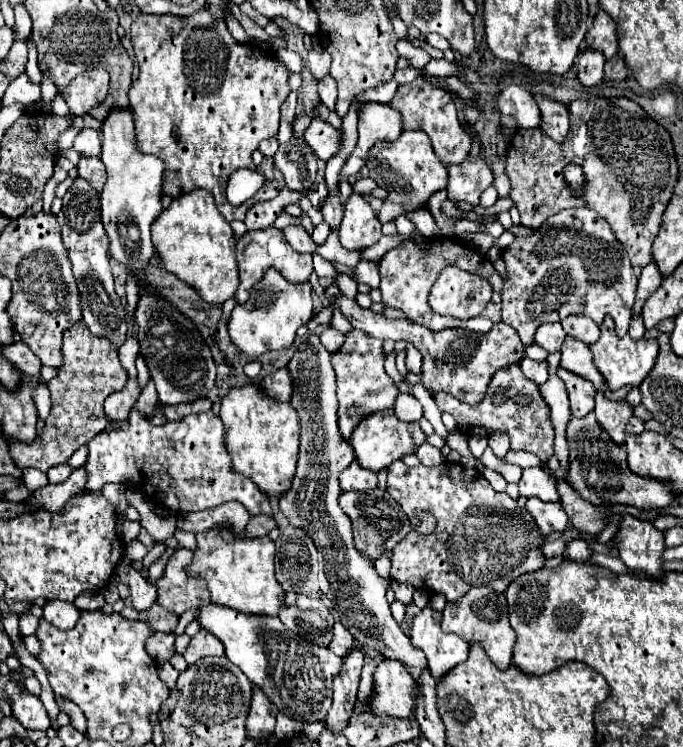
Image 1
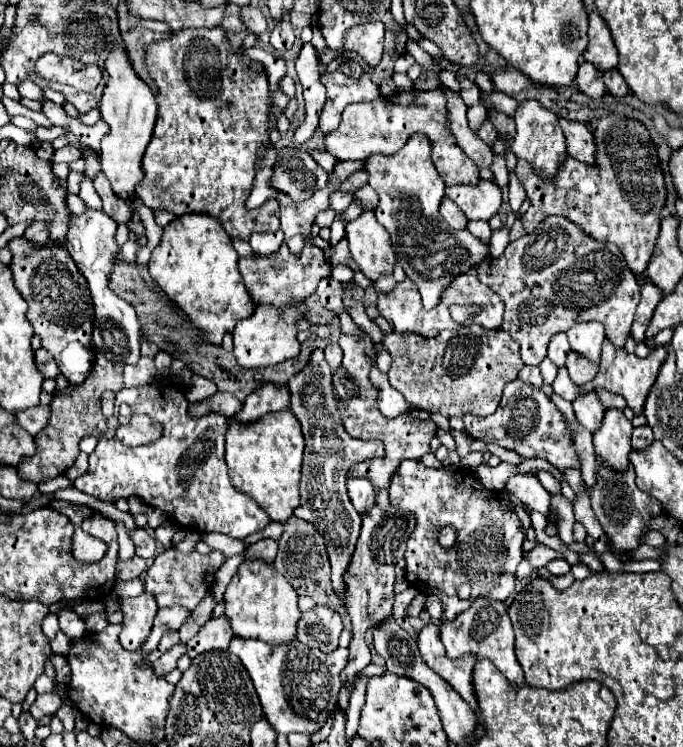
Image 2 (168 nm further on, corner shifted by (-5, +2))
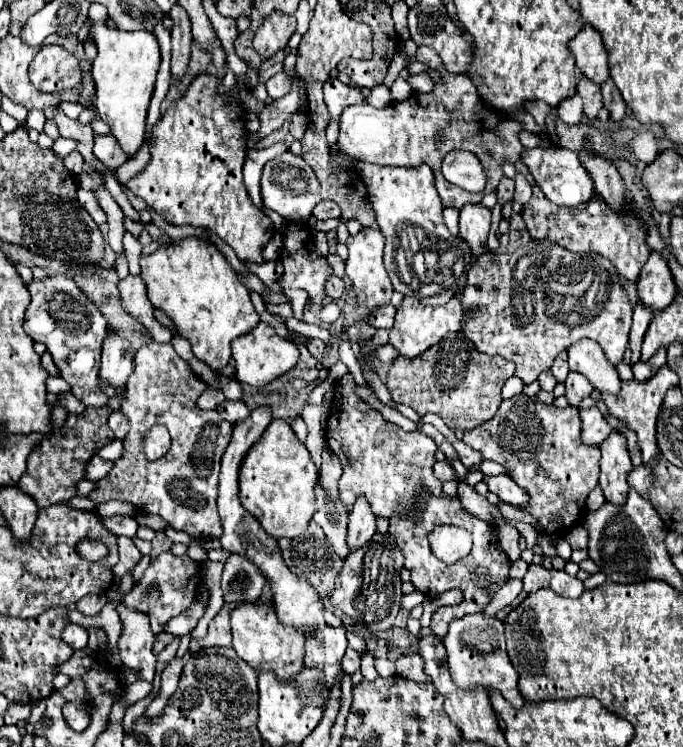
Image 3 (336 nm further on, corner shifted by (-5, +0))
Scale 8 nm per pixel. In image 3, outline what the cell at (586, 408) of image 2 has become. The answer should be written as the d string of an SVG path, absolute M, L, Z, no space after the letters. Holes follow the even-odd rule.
M597 408L581 410L581 436L587 446L601 446L609 438L613 428L605 422L603 414Z

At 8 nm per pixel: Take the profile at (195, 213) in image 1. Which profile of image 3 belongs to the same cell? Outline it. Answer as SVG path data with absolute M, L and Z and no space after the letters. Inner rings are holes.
M203 238L177 240L167 248L159 248L149 256L141 256L141 278L147 284L147 296L151 304L159 312L169 316L175 330L189 340L195 358L205 362L211 370L221 370L223 366L227 366L231 358L231 340L251 332L259 324L259 314L249 300L249 290L237 280L237 274L225 260L225 256Z

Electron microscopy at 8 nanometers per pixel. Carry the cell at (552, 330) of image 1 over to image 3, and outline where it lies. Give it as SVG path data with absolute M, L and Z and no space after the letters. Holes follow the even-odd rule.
M561 352L561 354L557 356L557 360L555 360L555 364L553 364L551 372L553 372L553 376L555 376L555 380L557 380L557 382L565 382L565 378L567 378L567 374L569 374L569 366L567 366L567 352Z

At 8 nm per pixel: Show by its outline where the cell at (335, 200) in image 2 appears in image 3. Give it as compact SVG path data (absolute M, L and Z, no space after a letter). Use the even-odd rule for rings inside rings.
M321 200L321 202L315 206L313 216L319 218L319 220L323 220L323 218L339 218L339 216L341 216L341 210L339 210L339 206L337 206L335 202L331 202L331 200Z

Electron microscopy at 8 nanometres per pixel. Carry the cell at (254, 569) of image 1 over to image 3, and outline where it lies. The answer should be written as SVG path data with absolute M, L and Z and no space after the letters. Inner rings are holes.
M243 602L231 612L231 628L233 628L233 650L239 658L243 658L255 672L273 672L279 682L289 684L297 678L303 668L305 654L305 638L299 630L283 626L277 620L271 604L249 604Z

